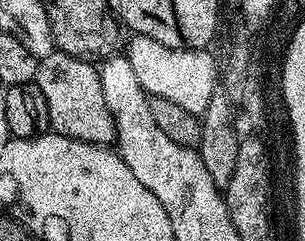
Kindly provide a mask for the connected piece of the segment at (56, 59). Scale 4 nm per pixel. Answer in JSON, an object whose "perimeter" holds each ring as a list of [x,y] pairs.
{"perimeter":[[[58,49],[39,60],[34,83],[45,93],[49,105],[51,131],[77,141],[111,145],[115,143],[115,122],[101,93],[99,67],[94,62],[78,59]]]}

